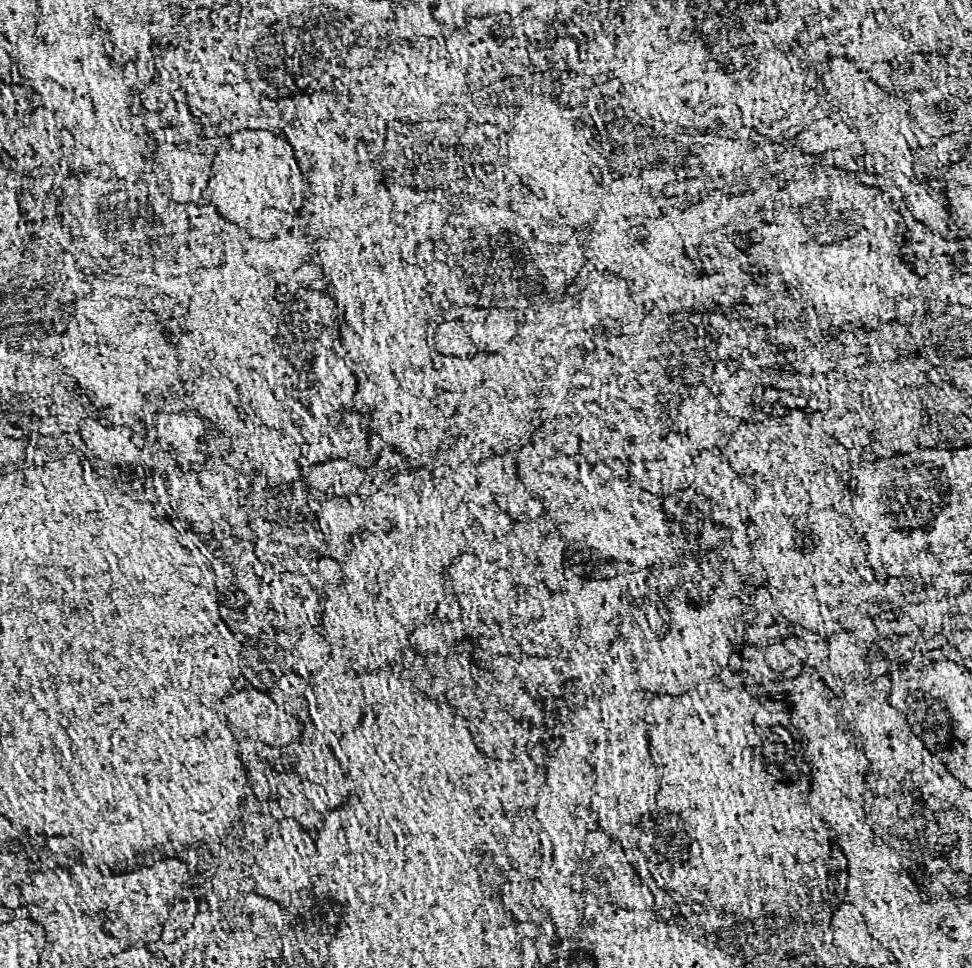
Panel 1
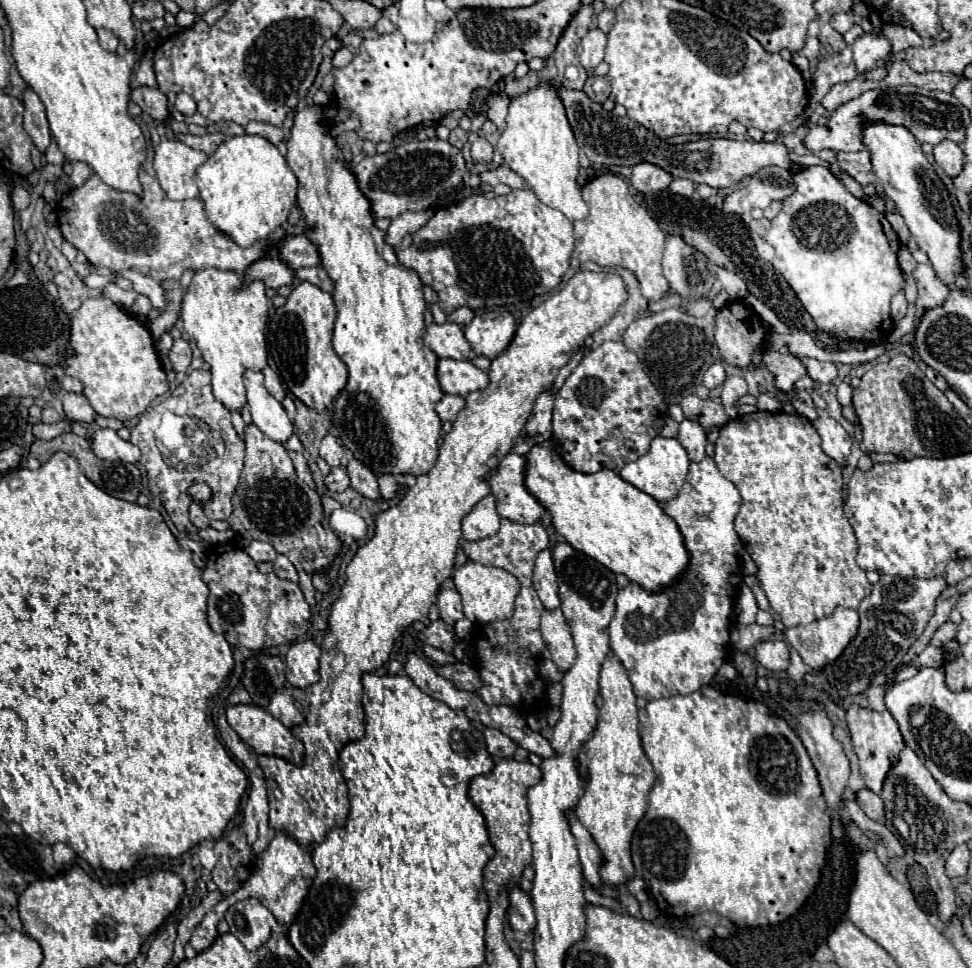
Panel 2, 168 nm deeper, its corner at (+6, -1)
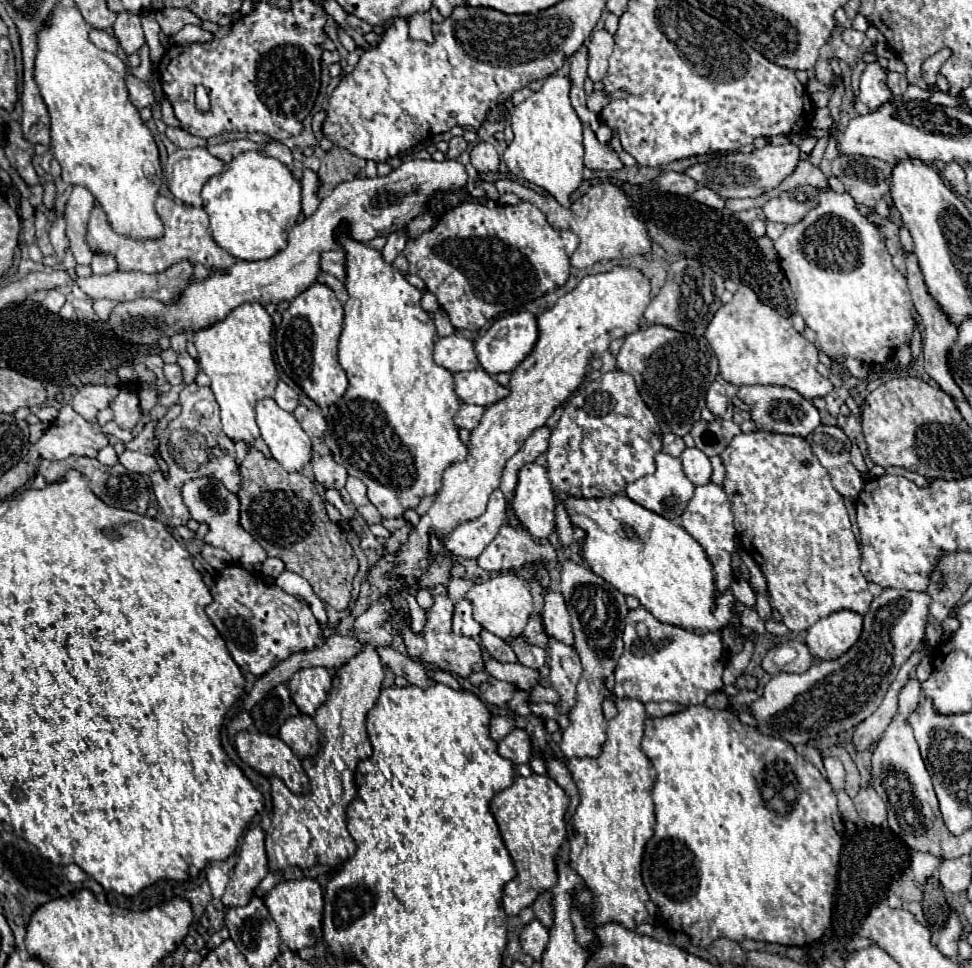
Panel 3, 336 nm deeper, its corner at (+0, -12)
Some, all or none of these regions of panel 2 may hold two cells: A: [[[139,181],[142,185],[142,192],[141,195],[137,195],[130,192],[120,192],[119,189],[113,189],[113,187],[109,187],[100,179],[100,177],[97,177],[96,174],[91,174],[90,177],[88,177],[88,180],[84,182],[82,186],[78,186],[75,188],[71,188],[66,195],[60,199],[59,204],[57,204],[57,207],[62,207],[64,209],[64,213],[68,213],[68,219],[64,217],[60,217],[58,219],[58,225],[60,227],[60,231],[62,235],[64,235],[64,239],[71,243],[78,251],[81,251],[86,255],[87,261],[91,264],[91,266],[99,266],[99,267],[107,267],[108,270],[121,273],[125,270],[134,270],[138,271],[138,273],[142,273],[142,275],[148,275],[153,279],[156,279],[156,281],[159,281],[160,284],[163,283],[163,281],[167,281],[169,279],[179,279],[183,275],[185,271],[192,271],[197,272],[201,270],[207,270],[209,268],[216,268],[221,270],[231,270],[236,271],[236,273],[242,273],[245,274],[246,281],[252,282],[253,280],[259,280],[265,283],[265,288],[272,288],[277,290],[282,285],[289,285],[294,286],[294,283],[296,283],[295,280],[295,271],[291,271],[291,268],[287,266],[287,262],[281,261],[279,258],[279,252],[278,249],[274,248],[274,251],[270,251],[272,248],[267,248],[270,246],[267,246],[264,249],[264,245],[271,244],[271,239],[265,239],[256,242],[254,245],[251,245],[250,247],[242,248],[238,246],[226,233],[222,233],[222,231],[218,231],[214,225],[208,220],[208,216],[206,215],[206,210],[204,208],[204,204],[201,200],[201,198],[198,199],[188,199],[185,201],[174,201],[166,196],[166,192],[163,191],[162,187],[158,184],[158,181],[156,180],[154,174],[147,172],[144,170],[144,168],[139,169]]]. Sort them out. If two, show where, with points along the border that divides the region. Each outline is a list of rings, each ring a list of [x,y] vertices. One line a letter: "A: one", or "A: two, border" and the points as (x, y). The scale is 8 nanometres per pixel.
A: two, border (266, 250), (265, 255), (256, 259), (246, 269), (245, 273)

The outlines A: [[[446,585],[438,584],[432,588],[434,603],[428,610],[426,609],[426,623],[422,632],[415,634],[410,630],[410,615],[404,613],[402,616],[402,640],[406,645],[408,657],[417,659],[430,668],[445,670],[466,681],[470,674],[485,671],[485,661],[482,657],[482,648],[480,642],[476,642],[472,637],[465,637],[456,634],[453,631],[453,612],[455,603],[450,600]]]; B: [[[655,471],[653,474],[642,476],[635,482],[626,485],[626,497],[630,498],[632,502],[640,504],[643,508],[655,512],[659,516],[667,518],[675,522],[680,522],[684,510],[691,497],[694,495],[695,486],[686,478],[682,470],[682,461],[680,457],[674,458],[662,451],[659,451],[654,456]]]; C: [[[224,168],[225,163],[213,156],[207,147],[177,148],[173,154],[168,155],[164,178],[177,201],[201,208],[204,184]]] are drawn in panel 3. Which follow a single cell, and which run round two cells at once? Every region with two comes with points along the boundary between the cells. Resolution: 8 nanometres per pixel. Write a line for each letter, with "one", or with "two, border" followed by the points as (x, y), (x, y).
A: one
B: one
C: one

